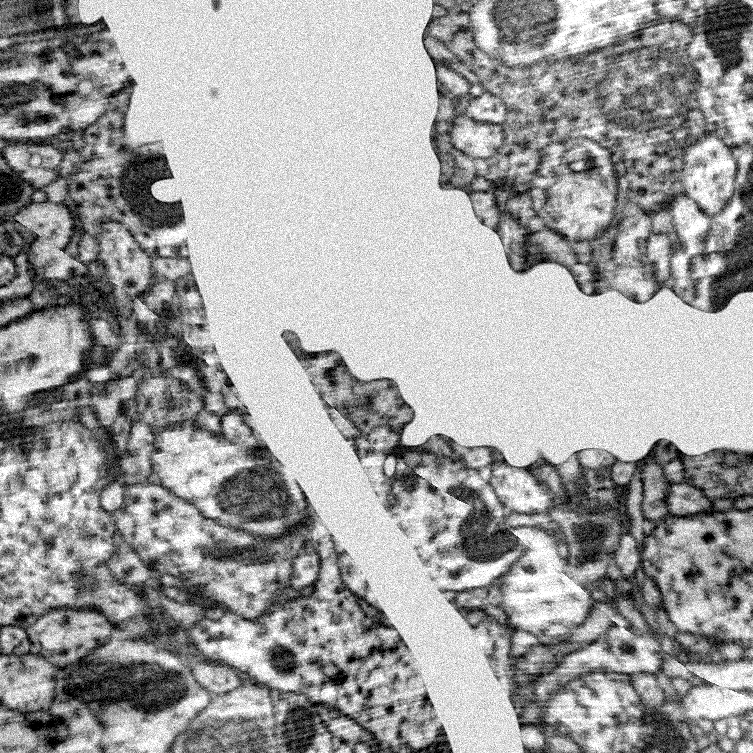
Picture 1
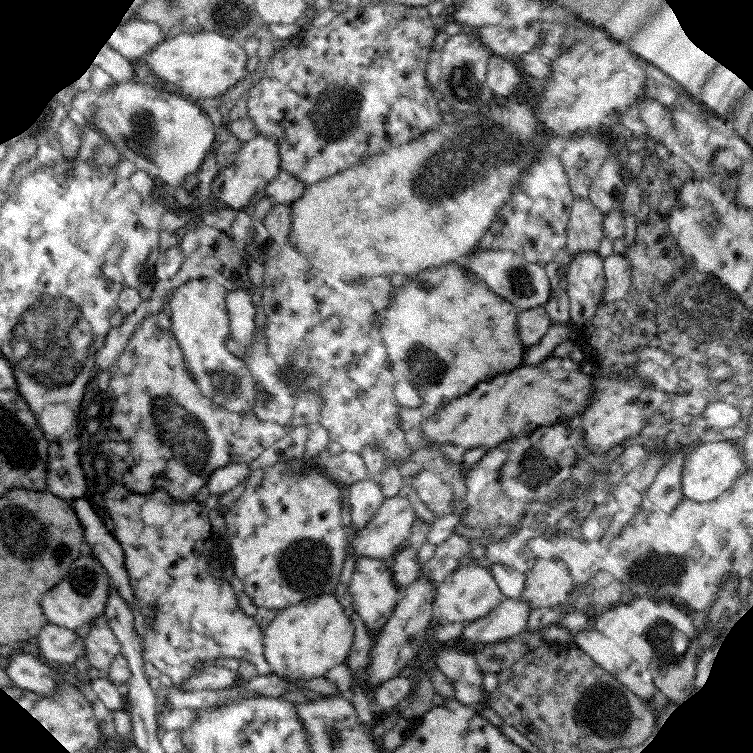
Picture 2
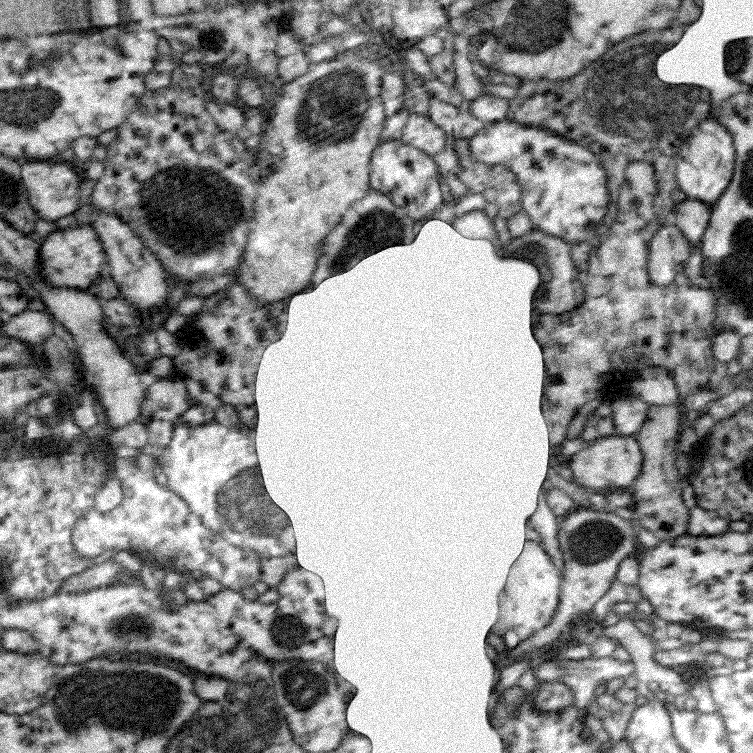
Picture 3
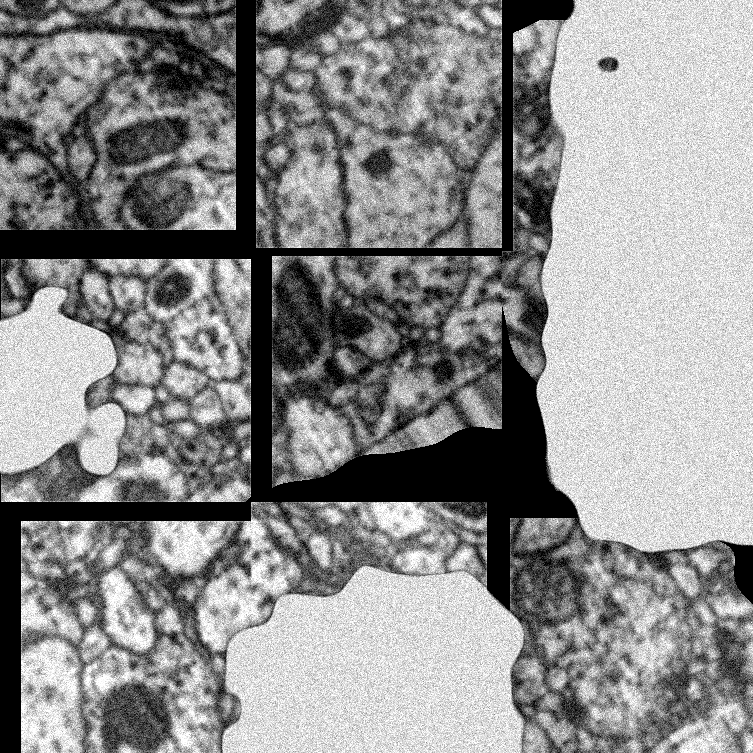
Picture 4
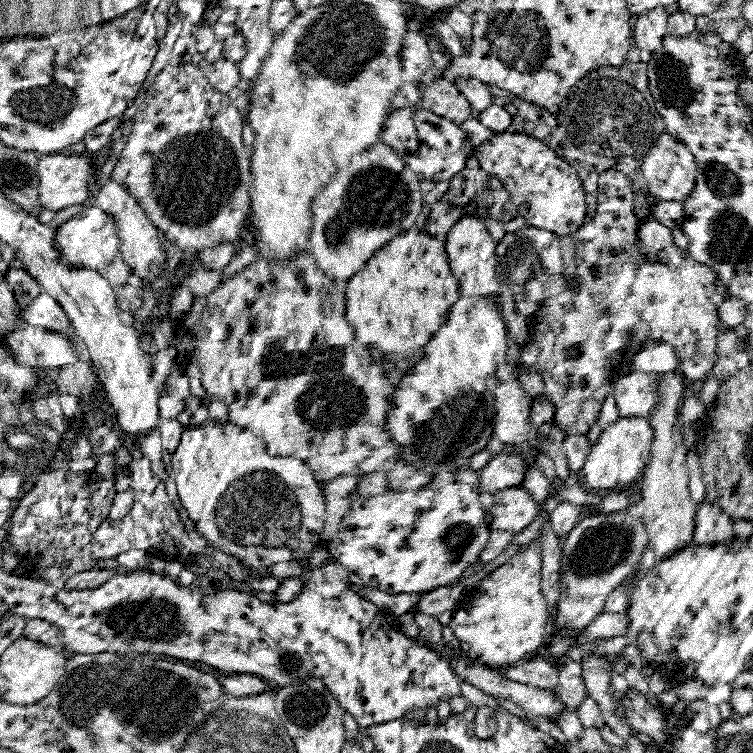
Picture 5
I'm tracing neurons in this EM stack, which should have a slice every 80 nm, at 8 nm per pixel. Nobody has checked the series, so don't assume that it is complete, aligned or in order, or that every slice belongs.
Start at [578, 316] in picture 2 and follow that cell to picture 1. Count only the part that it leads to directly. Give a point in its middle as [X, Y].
[478, 140]

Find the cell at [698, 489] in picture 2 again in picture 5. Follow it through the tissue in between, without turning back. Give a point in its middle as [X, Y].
[669, 170]

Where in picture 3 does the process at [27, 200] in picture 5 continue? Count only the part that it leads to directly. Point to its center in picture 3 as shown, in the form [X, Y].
[10, 198]

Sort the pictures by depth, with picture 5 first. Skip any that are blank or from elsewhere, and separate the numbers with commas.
5, 3, 1, 4, 2

